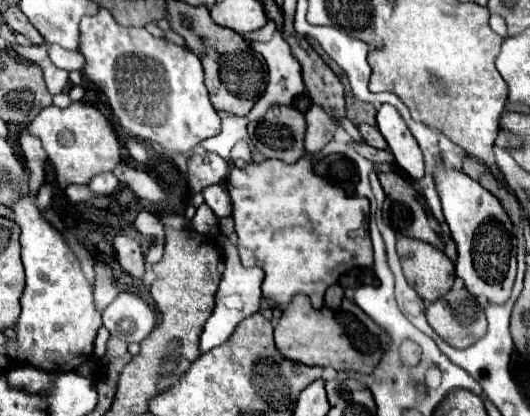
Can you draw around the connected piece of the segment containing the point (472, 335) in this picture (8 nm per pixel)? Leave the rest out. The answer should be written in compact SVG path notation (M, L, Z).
M466 288L450 290L426 308L428 324L454 348L468 348L486 334L486 316L478 298Z

